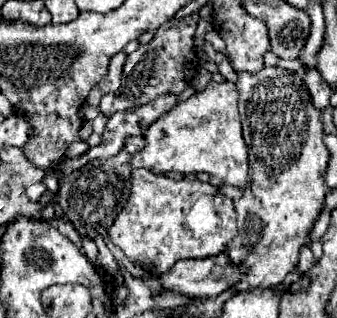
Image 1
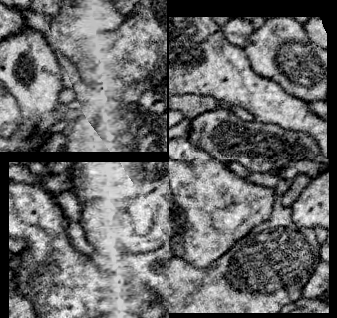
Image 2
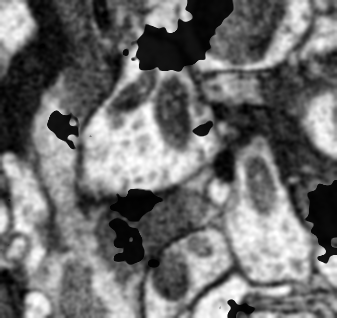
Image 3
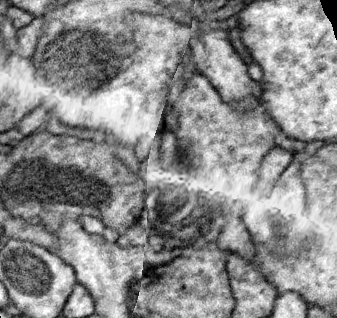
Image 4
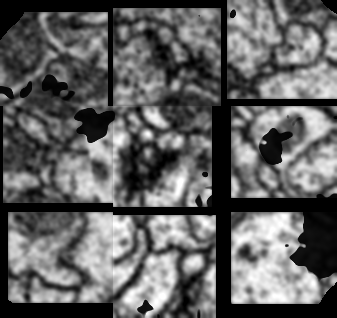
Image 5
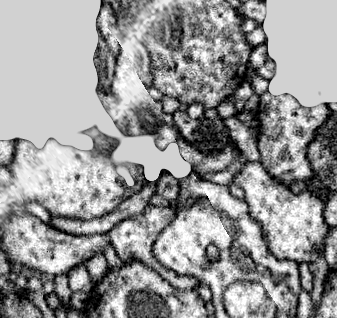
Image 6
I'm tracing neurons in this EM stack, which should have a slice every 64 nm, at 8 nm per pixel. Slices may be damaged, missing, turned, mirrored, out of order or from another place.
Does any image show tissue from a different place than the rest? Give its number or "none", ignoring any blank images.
3

